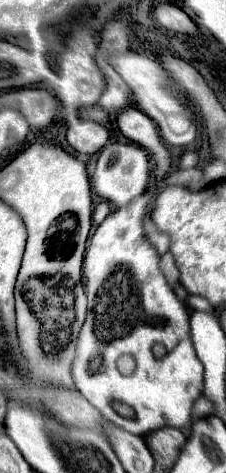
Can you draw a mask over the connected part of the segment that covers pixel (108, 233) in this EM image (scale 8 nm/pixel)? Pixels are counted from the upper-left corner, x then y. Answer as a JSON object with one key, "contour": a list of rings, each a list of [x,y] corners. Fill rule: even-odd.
{"contour":[[[145,192],[135,204],[109,214],[87,244],[83,276],[87,280],[89,312],[77,338],[77,354],[71,364],[77,390],[107,420],[135,436],[145,436],[167,426],[177,430],[187,428],[191,424],[191,408],[203,394],[203,364],[191,342],[189,312],[165,282],[159,270],[159,254],[143,234],[143,218],[151,204],[153,194]],[[155,344],[165,346],[165,356],[155,358]],[[123,354],[131,354],[137,360],[133,376],[121,376],[115,366]],[[113,400],[131,406],[135,418],[121,418],[111,408]]]}

